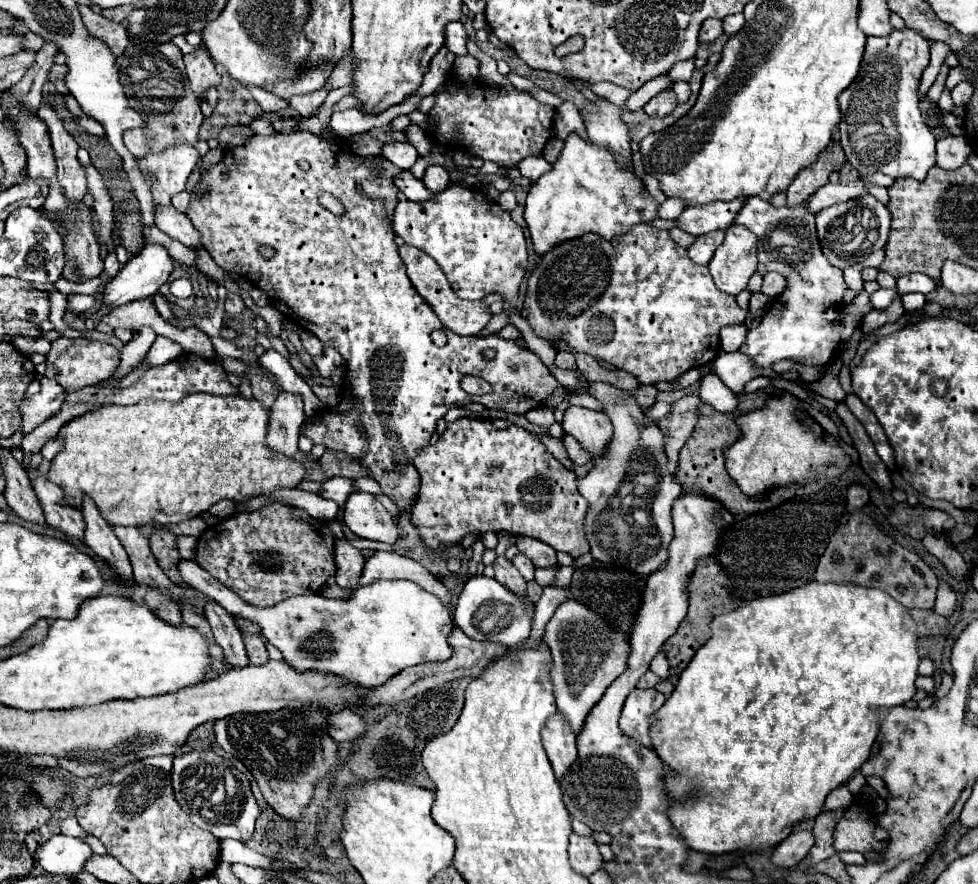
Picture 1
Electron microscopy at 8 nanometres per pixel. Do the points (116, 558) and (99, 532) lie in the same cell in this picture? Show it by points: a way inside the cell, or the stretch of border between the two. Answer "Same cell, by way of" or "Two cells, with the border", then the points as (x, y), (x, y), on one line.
Same cell, by way of (117, 557), (114, 546)

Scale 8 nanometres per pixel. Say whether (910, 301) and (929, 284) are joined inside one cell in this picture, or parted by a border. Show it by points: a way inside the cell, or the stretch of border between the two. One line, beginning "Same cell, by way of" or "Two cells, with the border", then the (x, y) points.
Two cells, with the border (900, 296), (904, 296), (905, 294), (910, 293), (921, 293), (925, 295)

